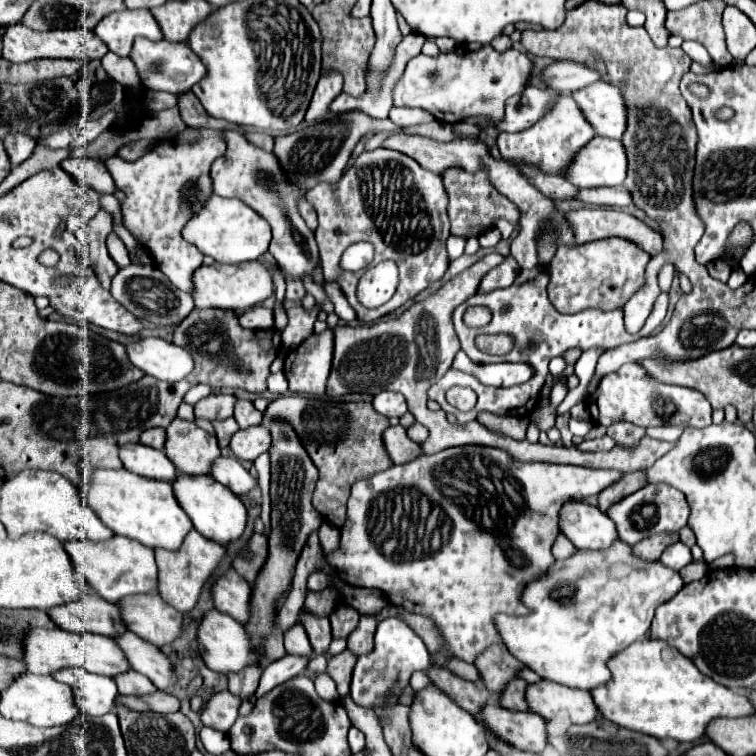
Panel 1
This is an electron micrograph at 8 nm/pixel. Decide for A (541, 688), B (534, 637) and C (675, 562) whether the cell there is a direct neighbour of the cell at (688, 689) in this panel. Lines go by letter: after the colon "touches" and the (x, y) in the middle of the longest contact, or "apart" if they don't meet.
A: touches (594, 703)
B: touches (610, 658)
C: apart

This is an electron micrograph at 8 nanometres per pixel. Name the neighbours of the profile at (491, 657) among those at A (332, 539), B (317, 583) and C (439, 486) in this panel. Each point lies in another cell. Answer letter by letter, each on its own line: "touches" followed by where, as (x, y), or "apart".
A: apart
B: apart
C: touches (484, 649)

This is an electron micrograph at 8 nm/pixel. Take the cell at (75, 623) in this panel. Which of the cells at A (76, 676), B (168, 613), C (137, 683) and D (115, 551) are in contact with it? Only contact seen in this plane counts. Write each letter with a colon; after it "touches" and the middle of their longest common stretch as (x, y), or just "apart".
A: apart
B: touches (121, 617)
C: apart
D: touches (102, 597)

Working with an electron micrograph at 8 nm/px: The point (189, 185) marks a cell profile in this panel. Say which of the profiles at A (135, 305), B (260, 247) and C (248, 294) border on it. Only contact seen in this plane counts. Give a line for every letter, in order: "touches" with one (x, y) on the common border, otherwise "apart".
A: touches (170, 280)
B: touches (186, 223)
C: touches (191, 277)

